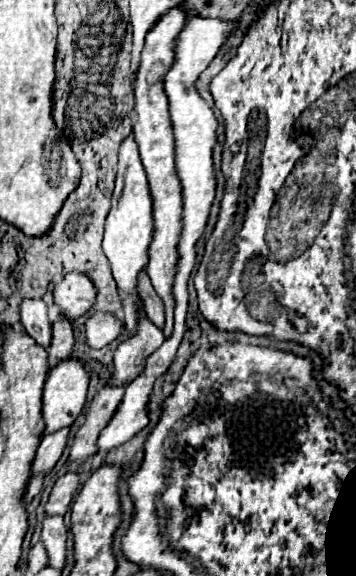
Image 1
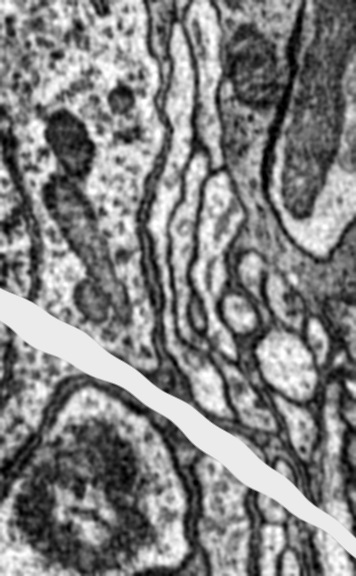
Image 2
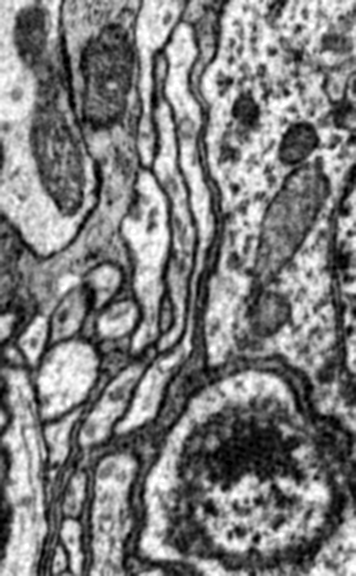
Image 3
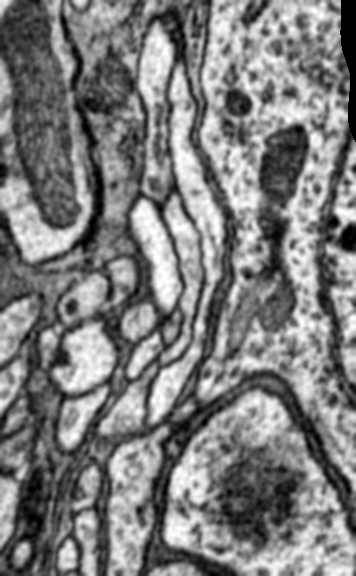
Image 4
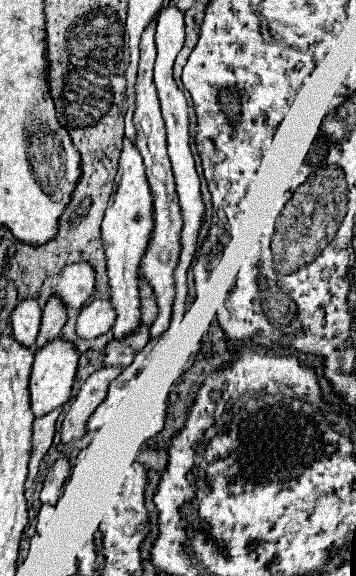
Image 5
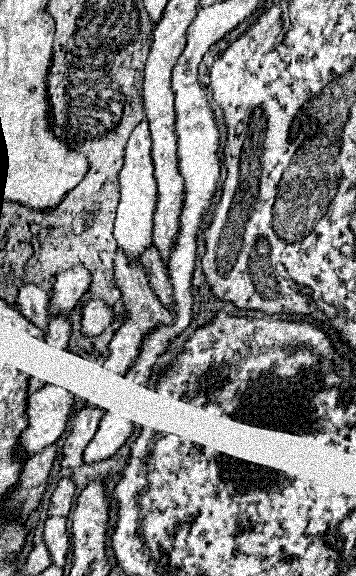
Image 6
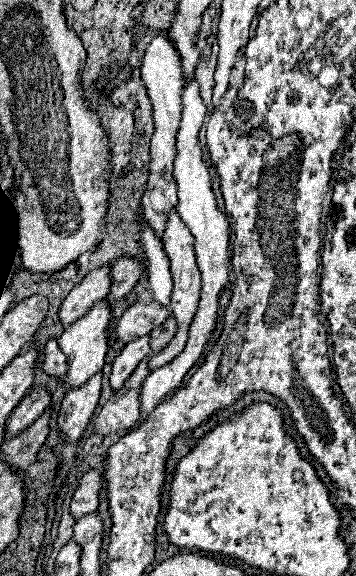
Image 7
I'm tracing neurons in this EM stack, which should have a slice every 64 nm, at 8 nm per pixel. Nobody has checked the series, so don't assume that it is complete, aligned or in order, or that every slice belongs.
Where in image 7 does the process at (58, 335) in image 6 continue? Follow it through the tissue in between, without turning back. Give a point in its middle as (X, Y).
(96, 287)

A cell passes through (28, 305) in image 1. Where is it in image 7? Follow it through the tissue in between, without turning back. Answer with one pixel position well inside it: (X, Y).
(55, 364)

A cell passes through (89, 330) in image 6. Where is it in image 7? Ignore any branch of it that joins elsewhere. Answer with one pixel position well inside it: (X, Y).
(140, 320)

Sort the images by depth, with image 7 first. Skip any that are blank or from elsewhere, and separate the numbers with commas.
7, 4, 2, 3, 5, 1, 6

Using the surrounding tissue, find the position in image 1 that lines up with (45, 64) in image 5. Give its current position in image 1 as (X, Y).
(58, 72)

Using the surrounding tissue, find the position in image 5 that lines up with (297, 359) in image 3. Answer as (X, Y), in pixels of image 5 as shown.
(308, 358)

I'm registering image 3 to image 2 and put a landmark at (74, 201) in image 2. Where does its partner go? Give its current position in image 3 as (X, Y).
(287, 205)

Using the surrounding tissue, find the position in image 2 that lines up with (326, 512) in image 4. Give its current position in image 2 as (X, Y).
(21, 522)

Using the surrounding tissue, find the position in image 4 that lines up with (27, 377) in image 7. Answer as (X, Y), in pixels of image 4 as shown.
(31, 373)

